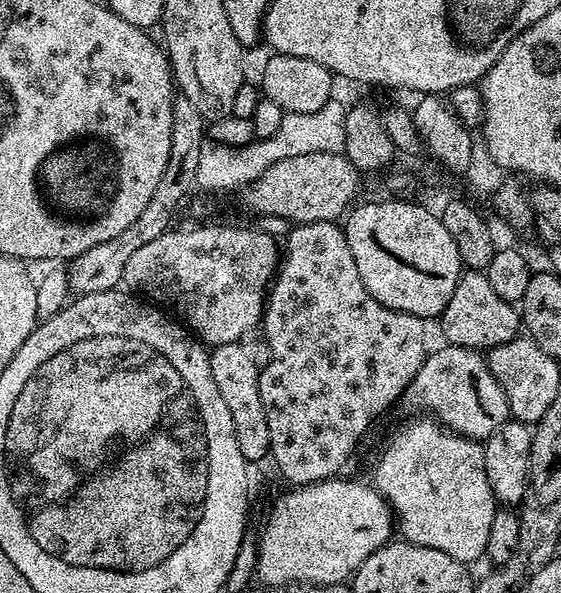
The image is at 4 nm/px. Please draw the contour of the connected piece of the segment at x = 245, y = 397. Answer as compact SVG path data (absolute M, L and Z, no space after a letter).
M241 342L218 344L209 352L211 378L219 386L219 395L231 413L231 426L235 426L235 442L239 442L239 454L247 462L266 459L271 446L271 430L267 430L267 414L263 414L263 398L259 398L259 360L245 349Z

